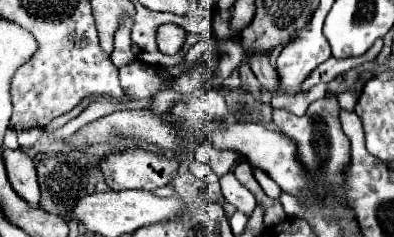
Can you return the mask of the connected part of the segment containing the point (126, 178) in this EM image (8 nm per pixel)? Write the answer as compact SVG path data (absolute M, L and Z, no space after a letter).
M125 150L101 162L111 190L155 190L177 174L177 158L145 150Z

